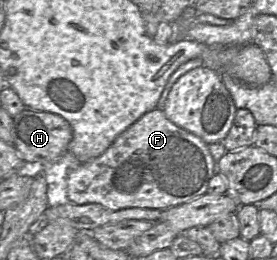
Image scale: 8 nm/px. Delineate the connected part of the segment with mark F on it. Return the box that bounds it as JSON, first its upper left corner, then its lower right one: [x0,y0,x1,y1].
[67,109,217,210]

